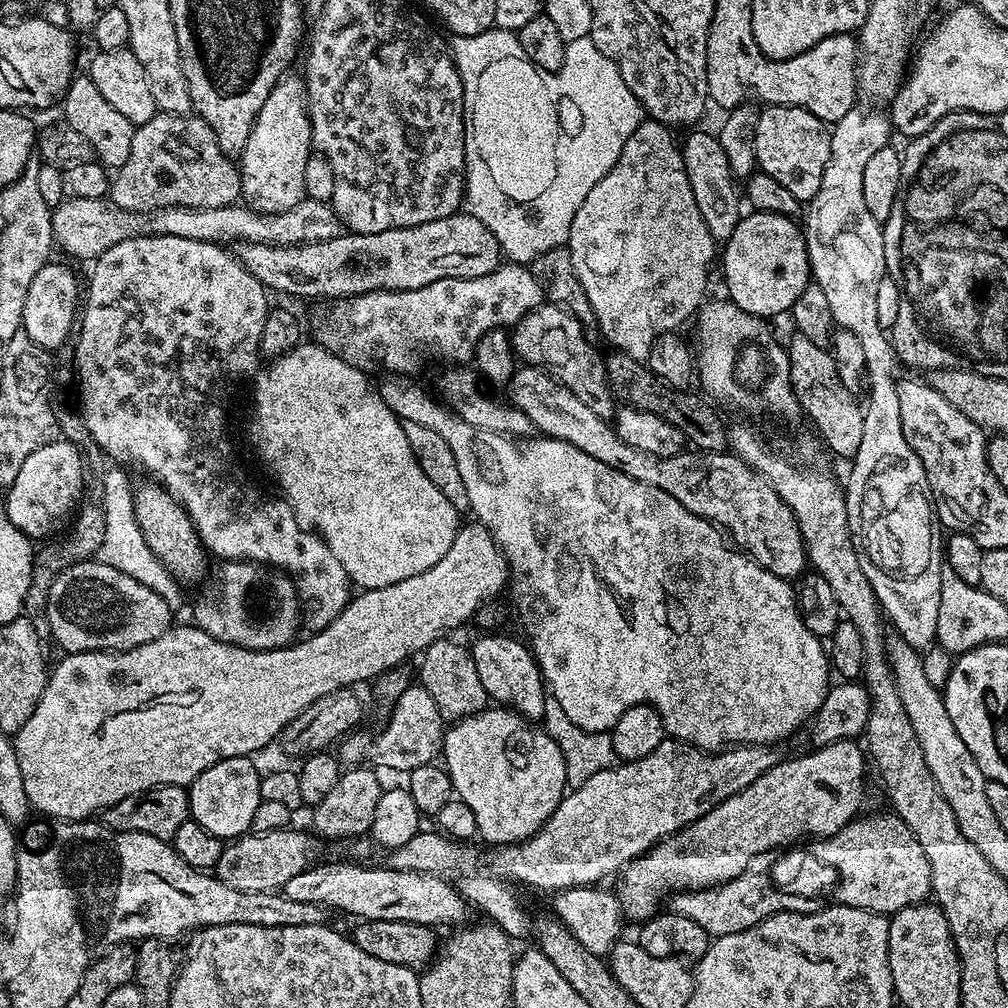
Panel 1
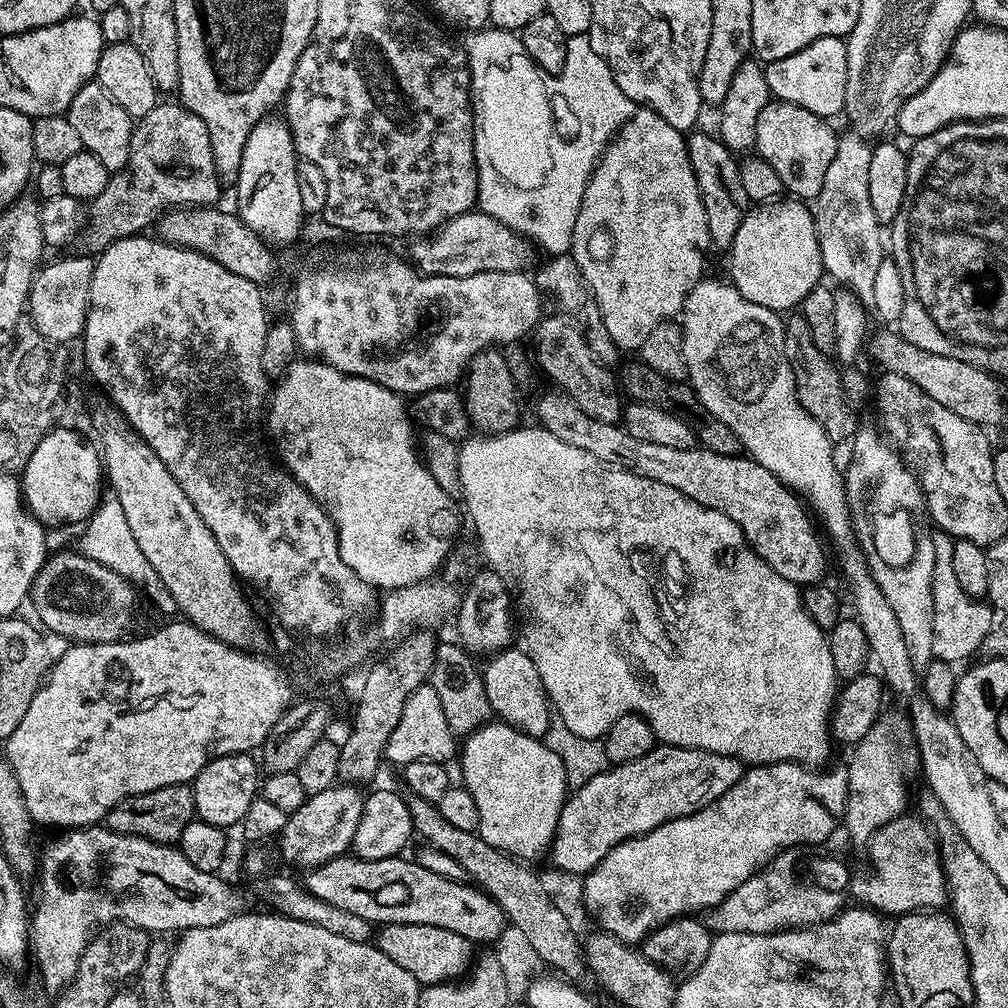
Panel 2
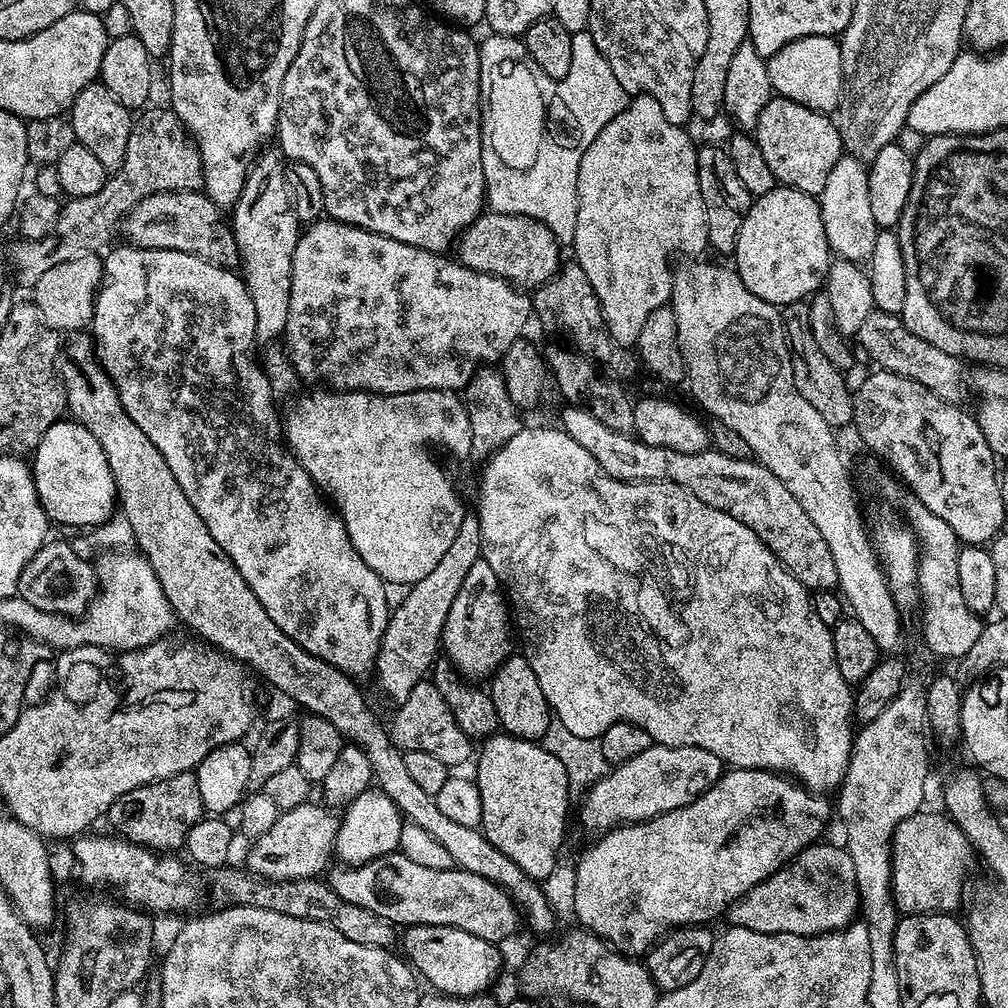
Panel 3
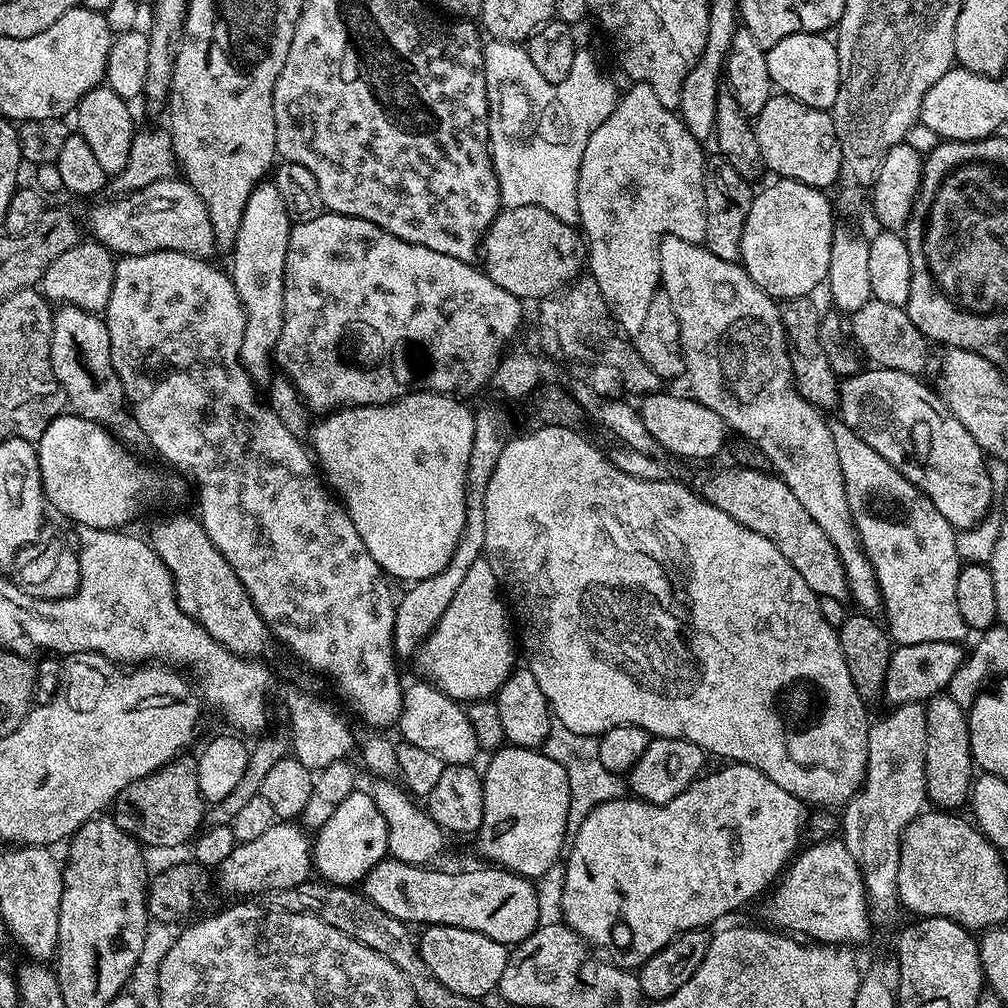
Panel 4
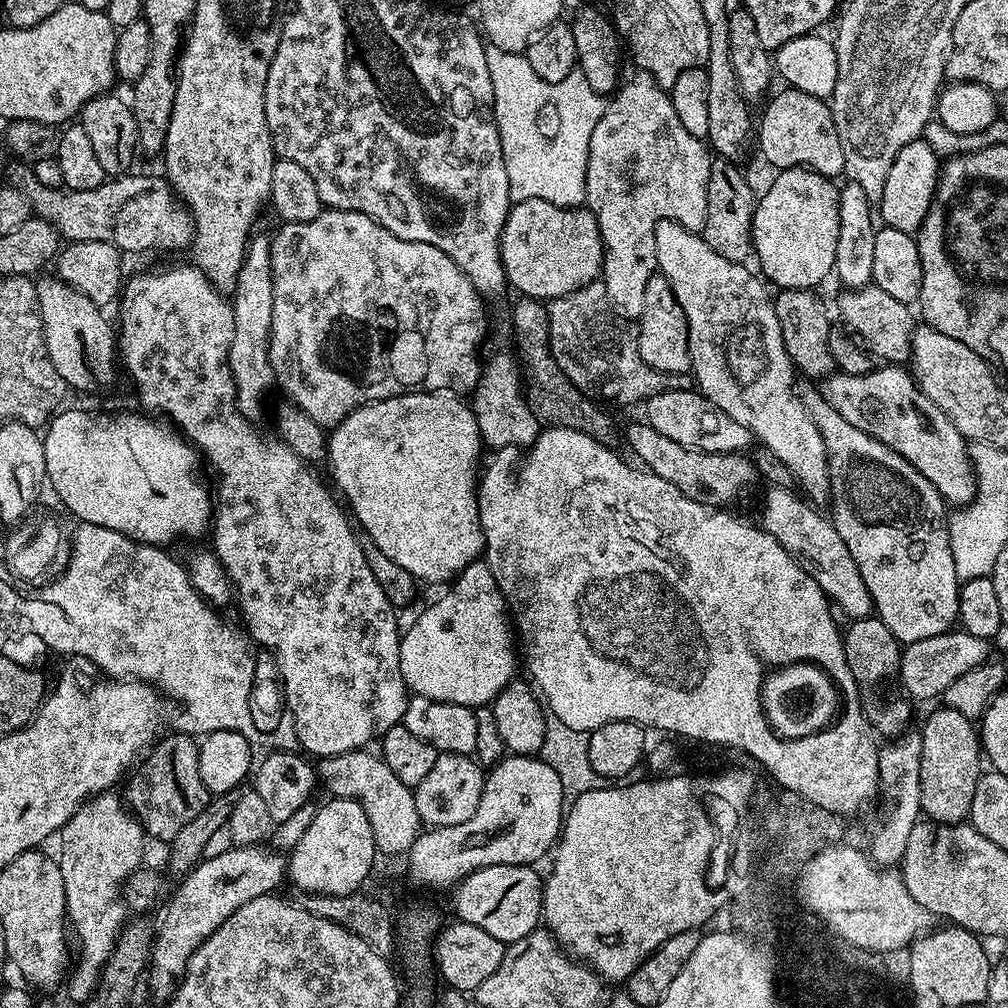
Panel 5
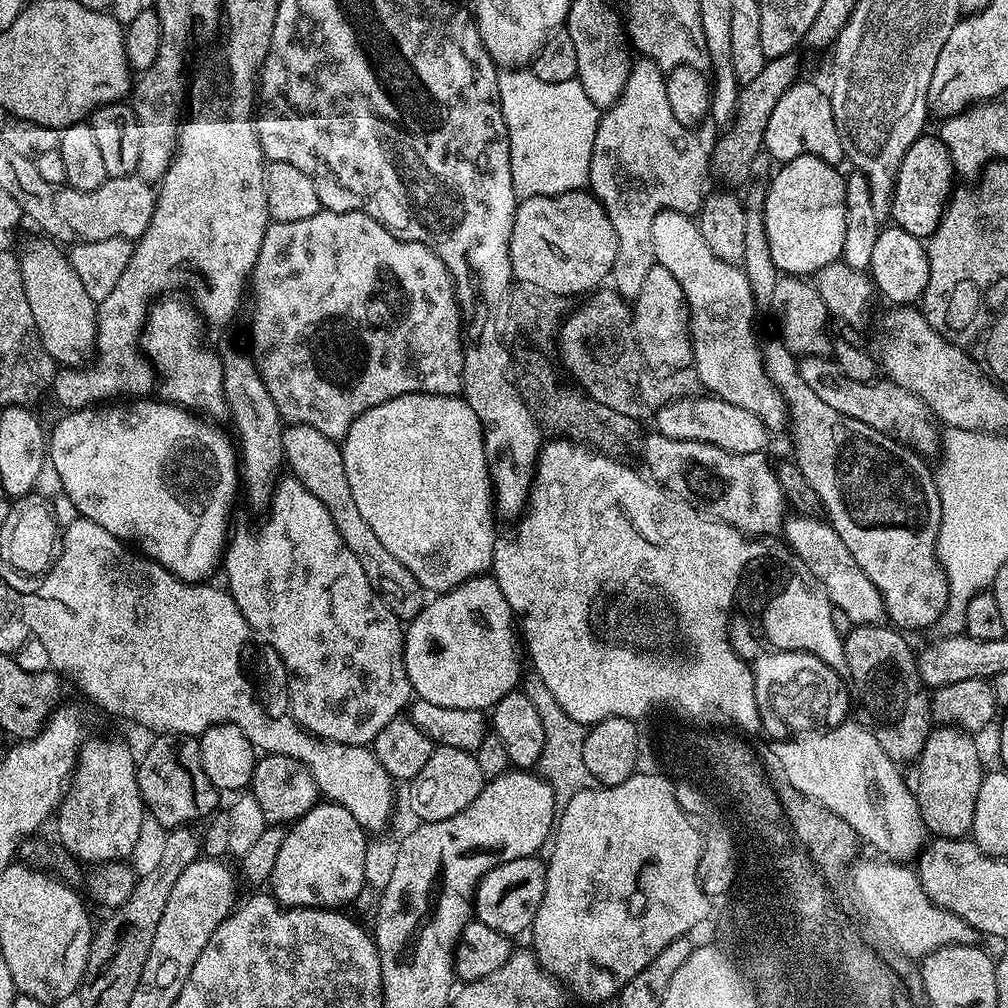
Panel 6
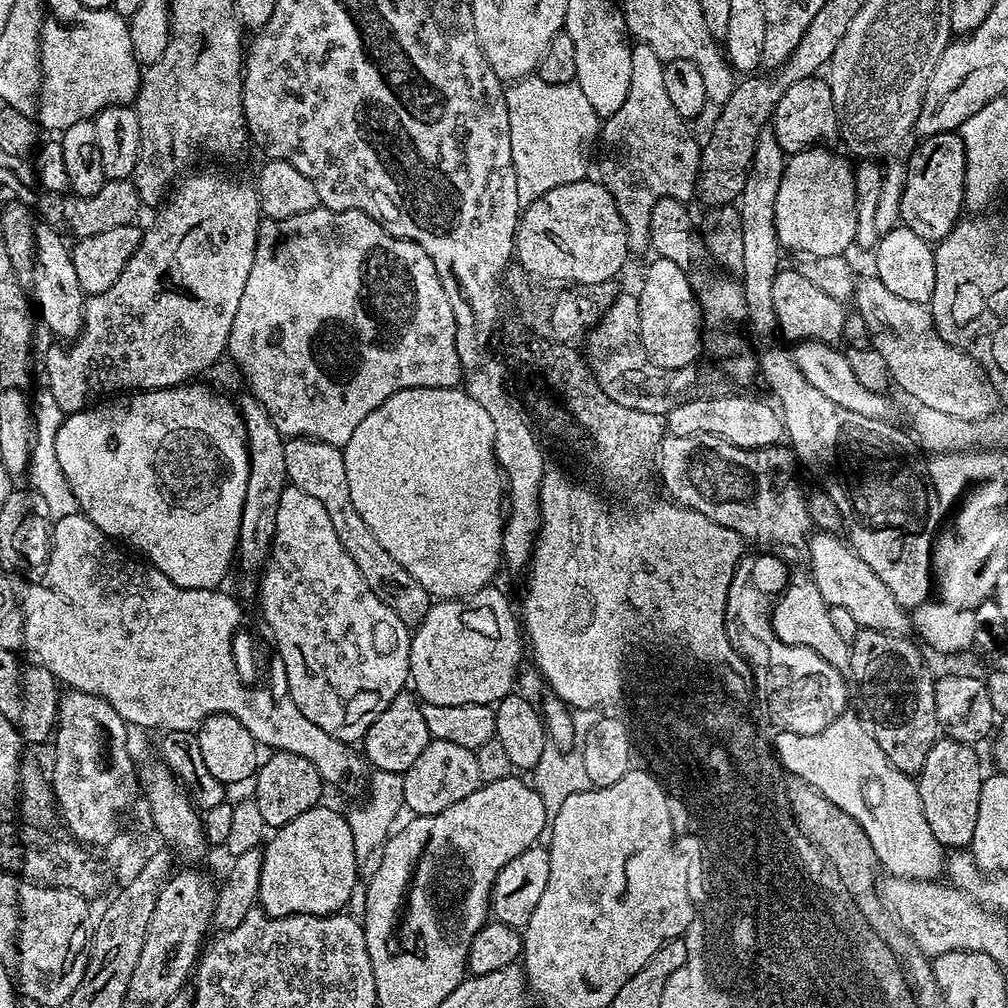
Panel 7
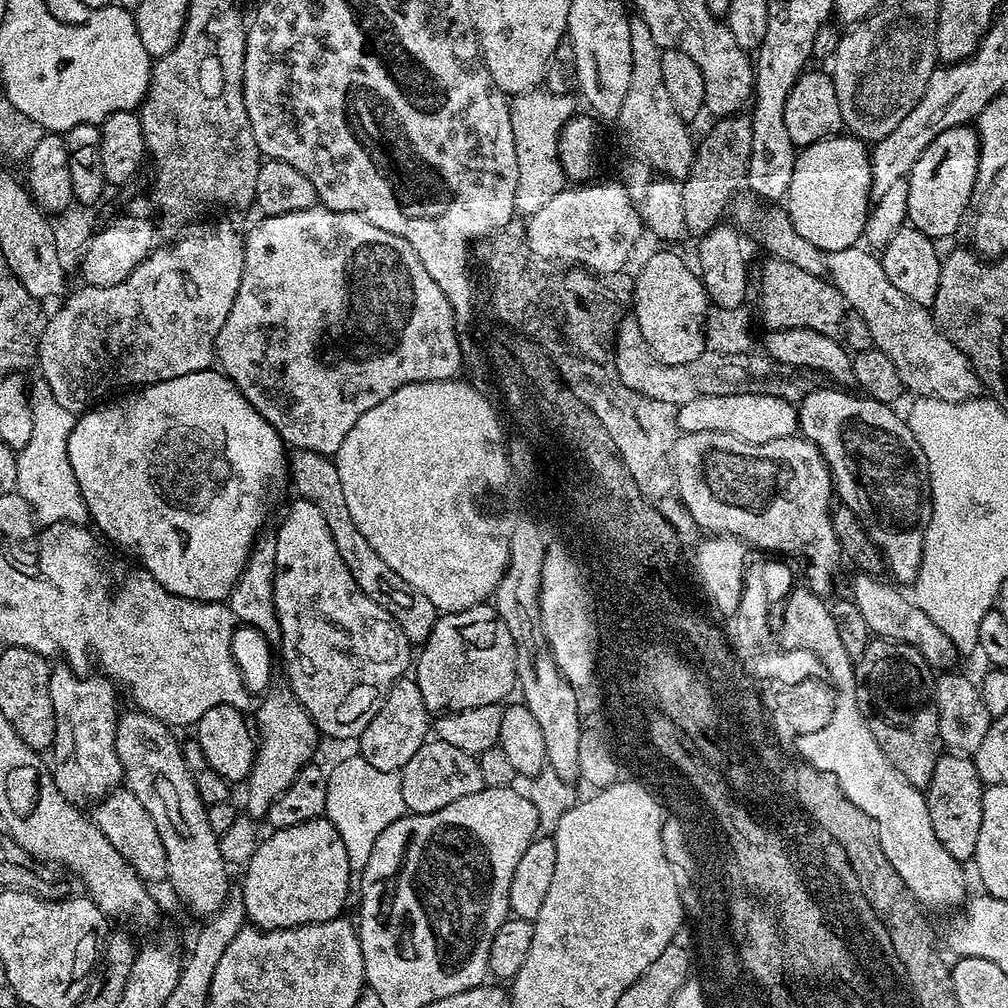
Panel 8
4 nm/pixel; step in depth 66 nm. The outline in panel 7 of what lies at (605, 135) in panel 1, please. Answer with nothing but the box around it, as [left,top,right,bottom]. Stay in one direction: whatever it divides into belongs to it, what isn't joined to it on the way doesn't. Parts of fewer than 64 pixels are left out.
[507,74,599,206]

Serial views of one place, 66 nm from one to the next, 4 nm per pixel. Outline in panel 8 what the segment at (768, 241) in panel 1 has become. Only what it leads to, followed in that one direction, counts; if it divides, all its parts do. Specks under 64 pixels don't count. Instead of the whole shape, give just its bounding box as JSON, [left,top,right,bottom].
[786,134,872,254]

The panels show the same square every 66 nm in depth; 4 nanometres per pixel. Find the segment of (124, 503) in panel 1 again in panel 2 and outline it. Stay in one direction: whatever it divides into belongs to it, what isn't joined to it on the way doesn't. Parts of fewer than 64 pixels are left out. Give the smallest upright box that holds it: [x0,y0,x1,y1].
[78,488,178,618]

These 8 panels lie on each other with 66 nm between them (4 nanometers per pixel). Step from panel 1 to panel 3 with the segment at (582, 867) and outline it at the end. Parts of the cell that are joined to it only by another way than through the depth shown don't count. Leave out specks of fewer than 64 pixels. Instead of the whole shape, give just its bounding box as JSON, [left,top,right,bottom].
[580,744,726,834]

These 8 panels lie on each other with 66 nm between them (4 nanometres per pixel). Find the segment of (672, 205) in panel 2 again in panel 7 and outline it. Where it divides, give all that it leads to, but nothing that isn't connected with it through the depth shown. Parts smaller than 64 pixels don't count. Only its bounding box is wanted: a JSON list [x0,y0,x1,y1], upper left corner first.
[599,42,702,253]

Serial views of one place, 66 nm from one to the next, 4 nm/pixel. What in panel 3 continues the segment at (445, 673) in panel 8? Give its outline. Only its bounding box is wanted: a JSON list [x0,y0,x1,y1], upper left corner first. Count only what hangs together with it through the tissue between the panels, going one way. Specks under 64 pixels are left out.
[442,558,514,678]

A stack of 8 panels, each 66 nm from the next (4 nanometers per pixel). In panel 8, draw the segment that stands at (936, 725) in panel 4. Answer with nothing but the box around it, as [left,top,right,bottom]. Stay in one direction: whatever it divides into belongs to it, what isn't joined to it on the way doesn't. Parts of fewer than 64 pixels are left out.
[924,753,984,864]

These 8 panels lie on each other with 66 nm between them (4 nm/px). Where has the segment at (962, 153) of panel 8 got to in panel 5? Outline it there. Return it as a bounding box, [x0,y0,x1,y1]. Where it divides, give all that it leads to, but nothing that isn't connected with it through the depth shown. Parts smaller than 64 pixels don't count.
[878,138,941,234]

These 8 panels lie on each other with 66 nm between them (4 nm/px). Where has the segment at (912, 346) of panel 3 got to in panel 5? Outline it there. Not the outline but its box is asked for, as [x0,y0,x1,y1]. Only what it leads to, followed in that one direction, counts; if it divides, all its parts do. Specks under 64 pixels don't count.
[840,283,914,366]

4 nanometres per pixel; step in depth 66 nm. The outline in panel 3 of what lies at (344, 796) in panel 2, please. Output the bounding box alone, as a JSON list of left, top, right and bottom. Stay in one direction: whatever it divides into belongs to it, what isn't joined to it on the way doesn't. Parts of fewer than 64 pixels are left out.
[246,802,340,880]

